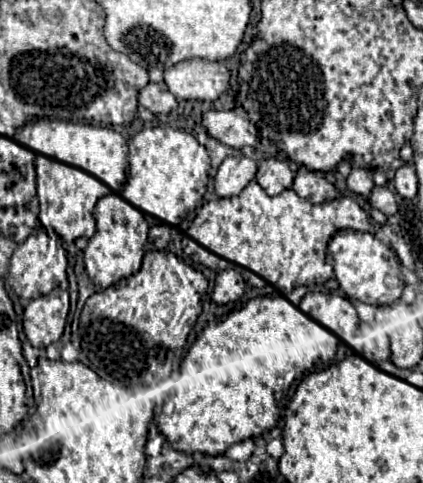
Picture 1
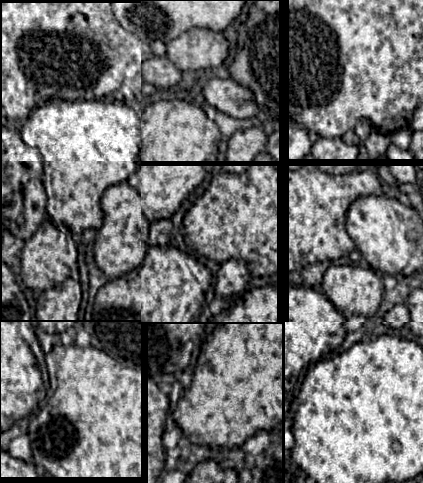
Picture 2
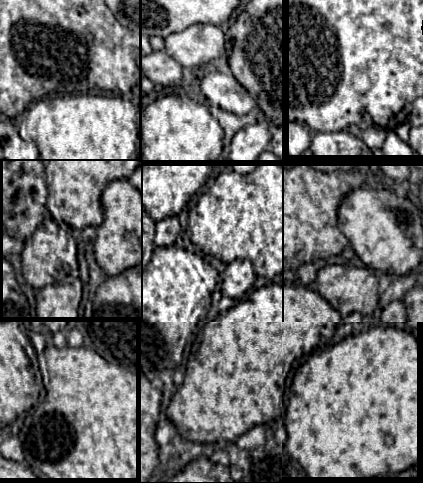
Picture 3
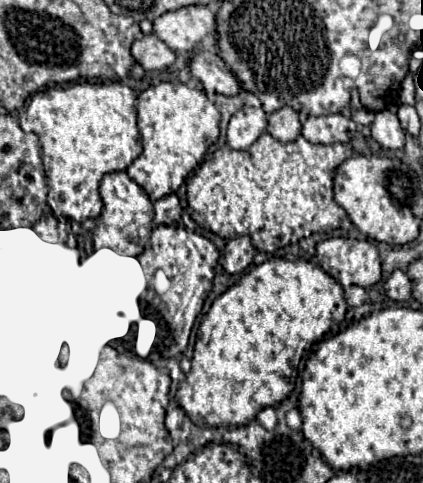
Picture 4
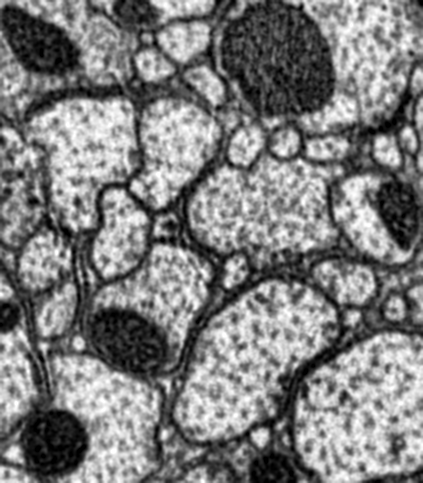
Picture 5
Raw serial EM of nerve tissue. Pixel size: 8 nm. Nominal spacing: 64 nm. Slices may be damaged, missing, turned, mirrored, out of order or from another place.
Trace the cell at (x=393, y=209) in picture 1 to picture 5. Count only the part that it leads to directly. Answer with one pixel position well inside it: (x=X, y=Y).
(x=386, y=151)

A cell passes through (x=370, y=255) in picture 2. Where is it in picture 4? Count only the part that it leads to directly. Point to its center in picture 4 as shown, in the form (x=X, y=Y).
(x=382, y=196)

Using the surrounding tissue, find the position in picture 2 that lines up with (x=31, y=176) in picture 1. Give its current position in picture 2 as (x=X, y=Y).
(x=37, y=170)

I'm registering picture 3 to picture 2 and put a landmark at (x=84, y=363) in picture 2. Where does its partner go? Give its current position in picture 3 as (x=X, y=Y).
(x=77, y=364)

